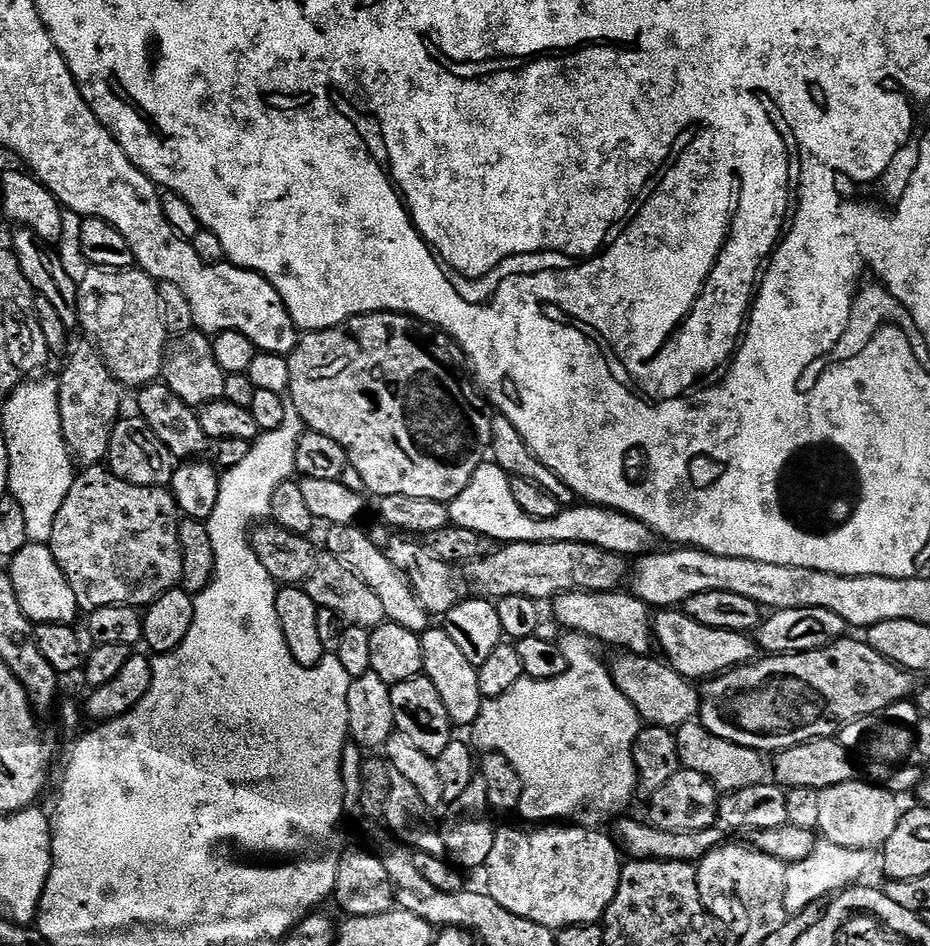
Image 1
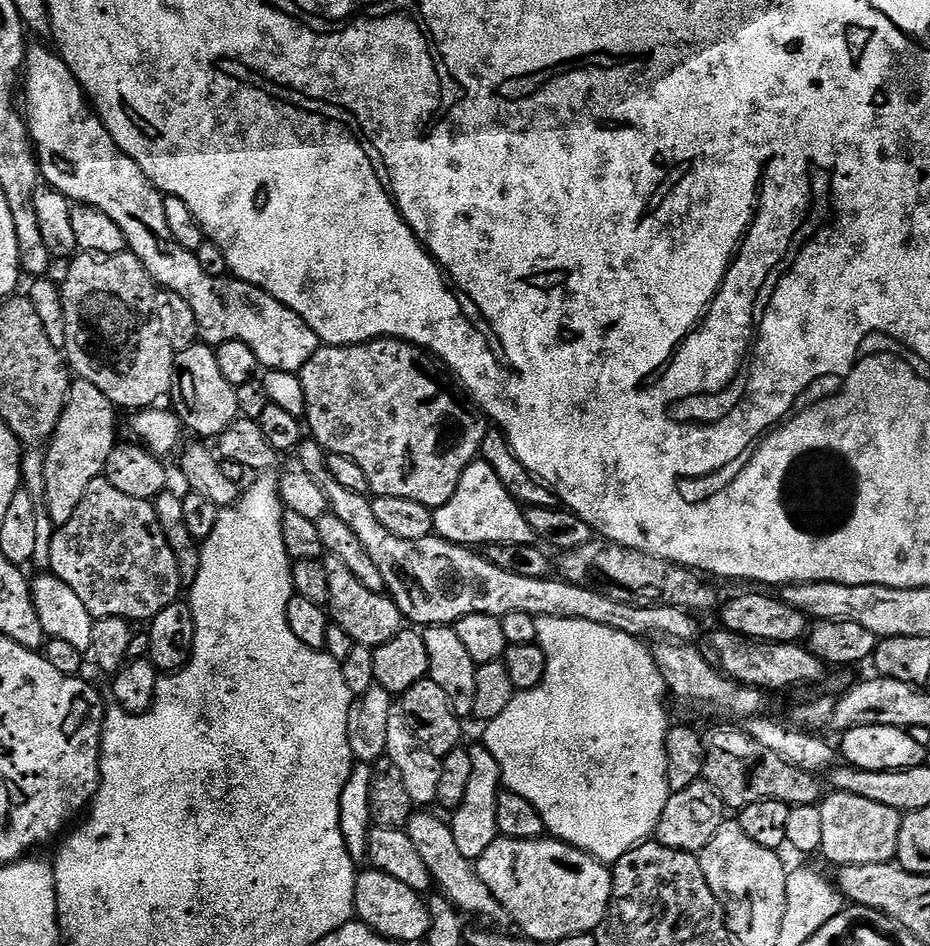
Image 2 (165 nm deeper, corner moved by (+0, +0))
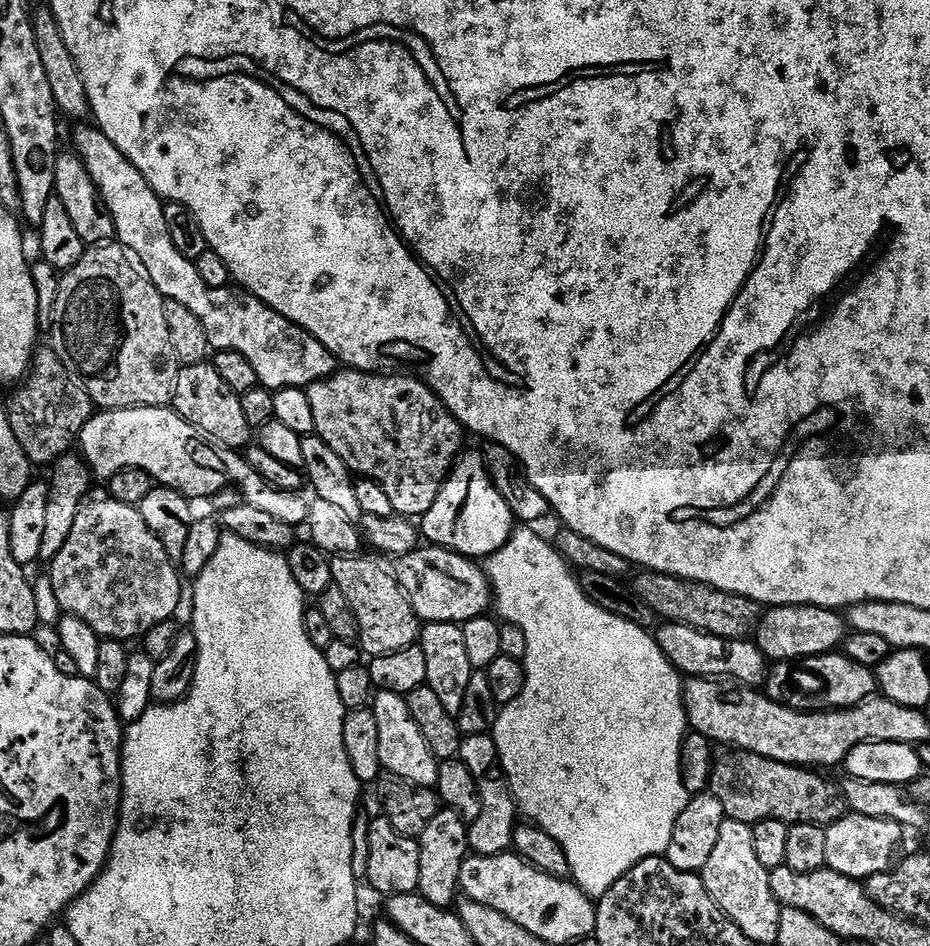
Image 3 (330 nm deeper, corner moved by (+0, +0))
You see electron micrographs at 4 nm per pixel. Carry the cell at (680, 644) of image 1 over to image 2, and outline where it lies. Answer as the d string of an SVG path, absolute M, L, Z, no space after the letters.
M723 630L709 634L706 655L708 661L715 664L731 680L737 680L747 688L759 688L769 693L780 692L783 688L796 688L799 684L816 684L826 672L826 665L813 654L811 647L803 643L779 644L751 640Z

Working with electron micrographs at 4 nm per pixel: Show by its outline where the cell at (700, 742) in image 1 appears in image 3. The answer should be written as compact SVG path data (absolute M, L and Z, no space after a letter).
M721 752L724 753L715 757L712 766L710 792L722 802L727 819L751 825L763 820L781 820L789 826L802 823L827 826L849 815L841 785L811 767L774 762L753 752Z

